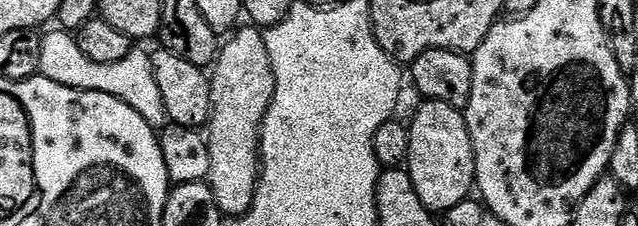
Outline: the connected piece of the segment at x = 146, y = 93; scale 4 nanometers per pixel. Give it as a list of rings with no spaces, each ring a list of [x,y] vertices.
[[[54,28],[41,40],[40,73],[67,88],[79,88],[115,96],[131,108],[135,108],[135,112],[139,112],[139,116],[143,116],[143,120],[147,120],[149,126],[161,128],[166,125],[165,105],[163,96],[159,96],[159,84],[155,84],[153,59],[148,53],[144,54],[141,48],[134,48],[116,64],[95,64],[95,60],[87,60],[87,56],[79,52],[79,44],[72,33]]]

